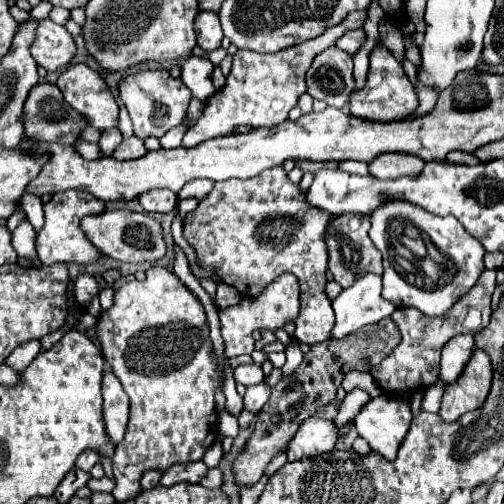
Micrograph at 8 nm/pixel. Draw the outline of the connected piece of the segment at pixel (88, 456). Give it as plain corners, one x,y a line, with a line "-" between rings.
85,449
79,457
77,457
77,463
75,467
77,469
83,469
83,471
91,471
91,467
99,461
99,451
95,449

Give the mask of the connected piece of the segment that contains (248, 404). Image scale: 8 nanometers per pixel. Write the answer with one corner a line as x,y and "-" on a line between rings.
263,381
263,383
259,383
259,385
247,387
247,393
245,393
245,397
243,397
243,407
245,407
247,411
251,411
253,415
257,415
267,401
269,401
269,387
267,387
267,383

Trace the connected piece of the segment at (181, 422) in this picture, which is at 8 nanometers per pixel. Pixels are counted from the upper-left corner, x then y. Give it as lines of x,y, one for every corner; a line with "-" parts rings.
151,265
145,277
145,281
135,279
117,289
113,307
101,311
97,319
97,339
101,343
101,353
129,397
127,433
113,455
113,475
117,481
113,495
117,501
139,495
139,481
145,471
165,471
175,463
201,461
205,451
217,439
215,389
221,385
221,371
211,353
213,347
205,309
173,271

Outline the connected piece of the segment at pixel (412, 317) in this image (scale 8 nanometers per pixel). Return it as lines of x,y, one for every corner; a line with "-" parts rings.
485,269
483,275
479,277
479,283
475,283
475,287
467,295
463,295
463,299
459,299
459,303
455,303
455,307
451,307
451,311
447,311
447,315
441,315
439,319
427,319
427,315
419,315
419,311
415,311
411,307
409,309
395,309
391,319
401,333
401,341
391,351
391,355
387,355
379,365
375,365
371,369
373,379
379,383
379,387
385,393
425,389
439,379
441,347
451,337
455,337
459,333
465,333
463,319
465,319
465,313
467,313
469,307
475,307
483,313
483,323
481,323
479,329
487,327
489,317
491,317
491,295
493,295
493,289
495,289
495,275
497,275
497,271

